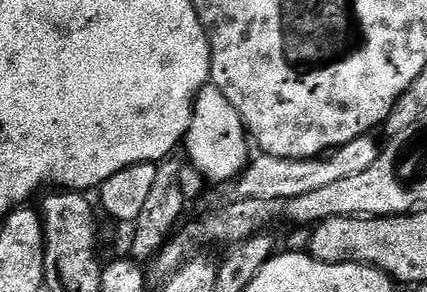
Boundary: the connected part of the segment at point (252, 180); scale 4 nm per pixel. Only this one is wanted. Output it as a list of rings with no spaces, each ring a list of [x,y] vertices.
[[[371,133],[350,140],[350,144],[342,144],[327,154],[316,158],[279,158],[260,152],[243,168],[239,177],[231,183],[233,199],[254,198],[258,200],[276,200],[304,196],[306,192],[314,192],[325,184],[334,184],[346,176],[354,176],[357,172],[366,172],[374,160],[378,160],[381,147],[376,146]]]

